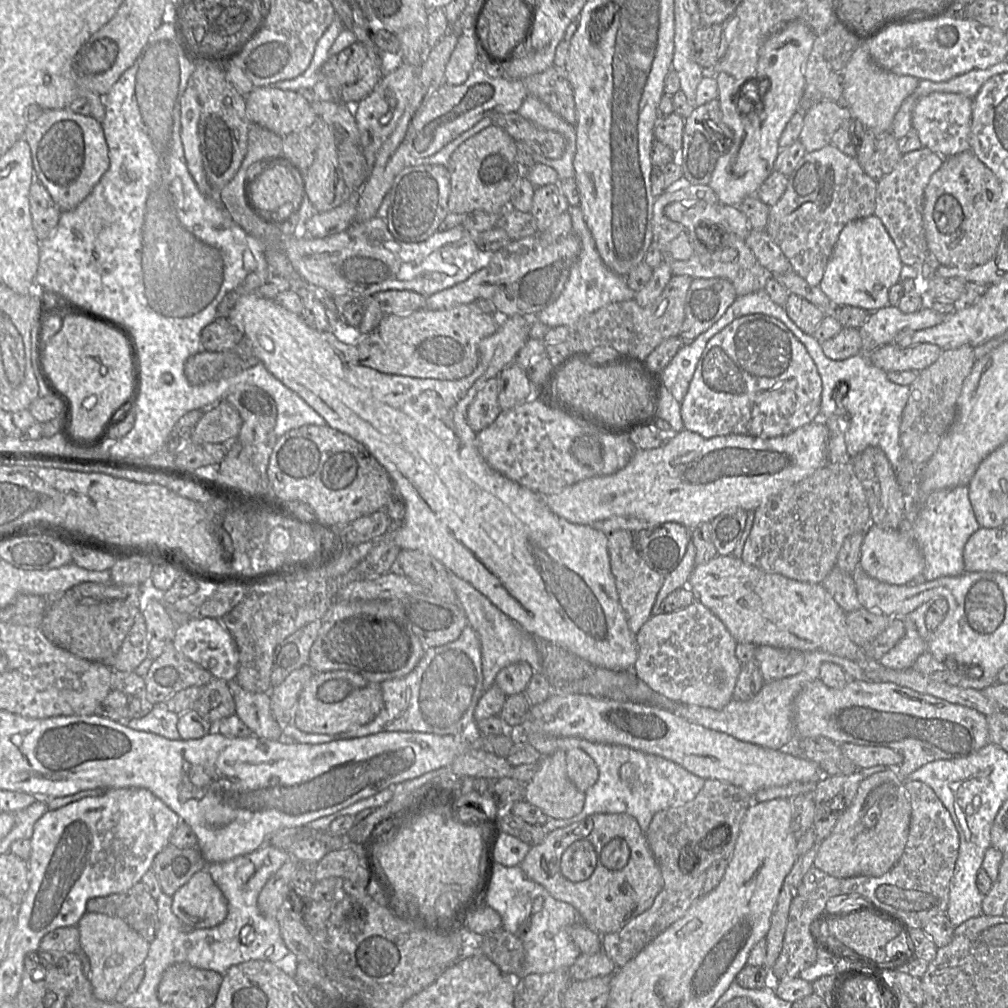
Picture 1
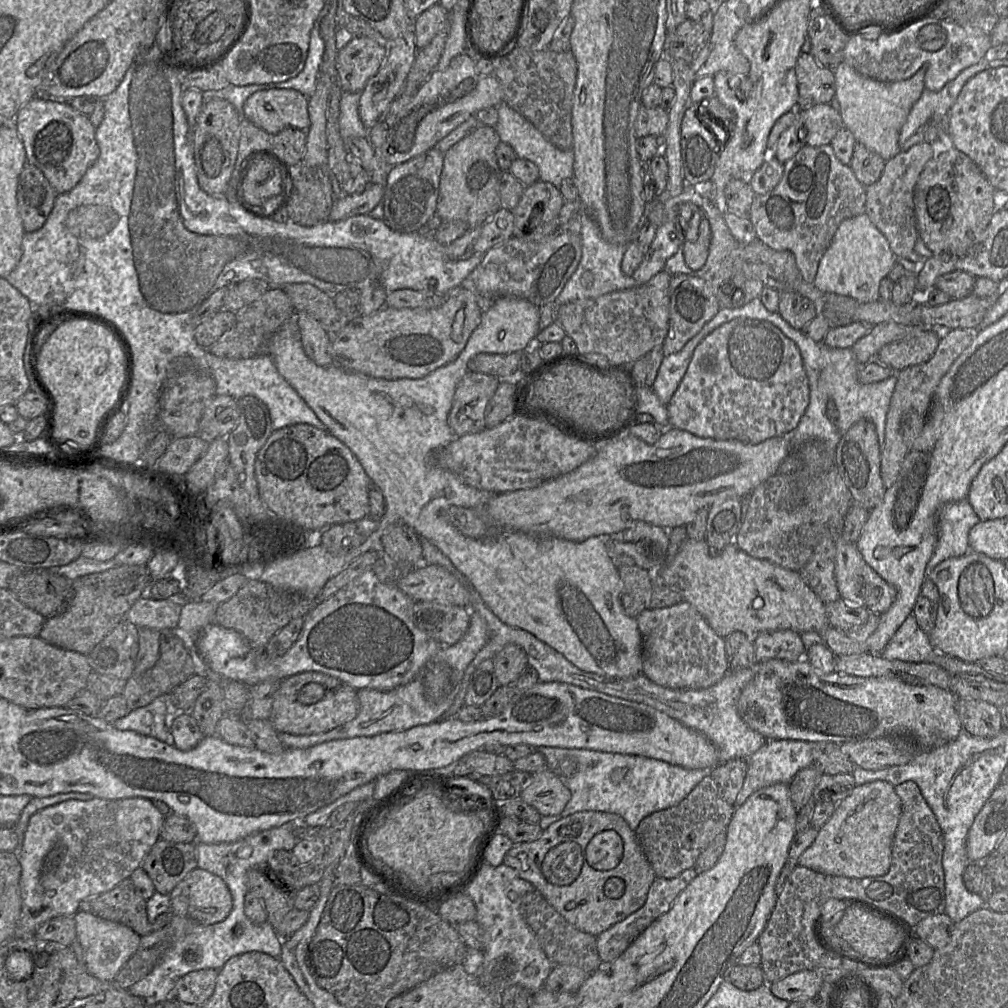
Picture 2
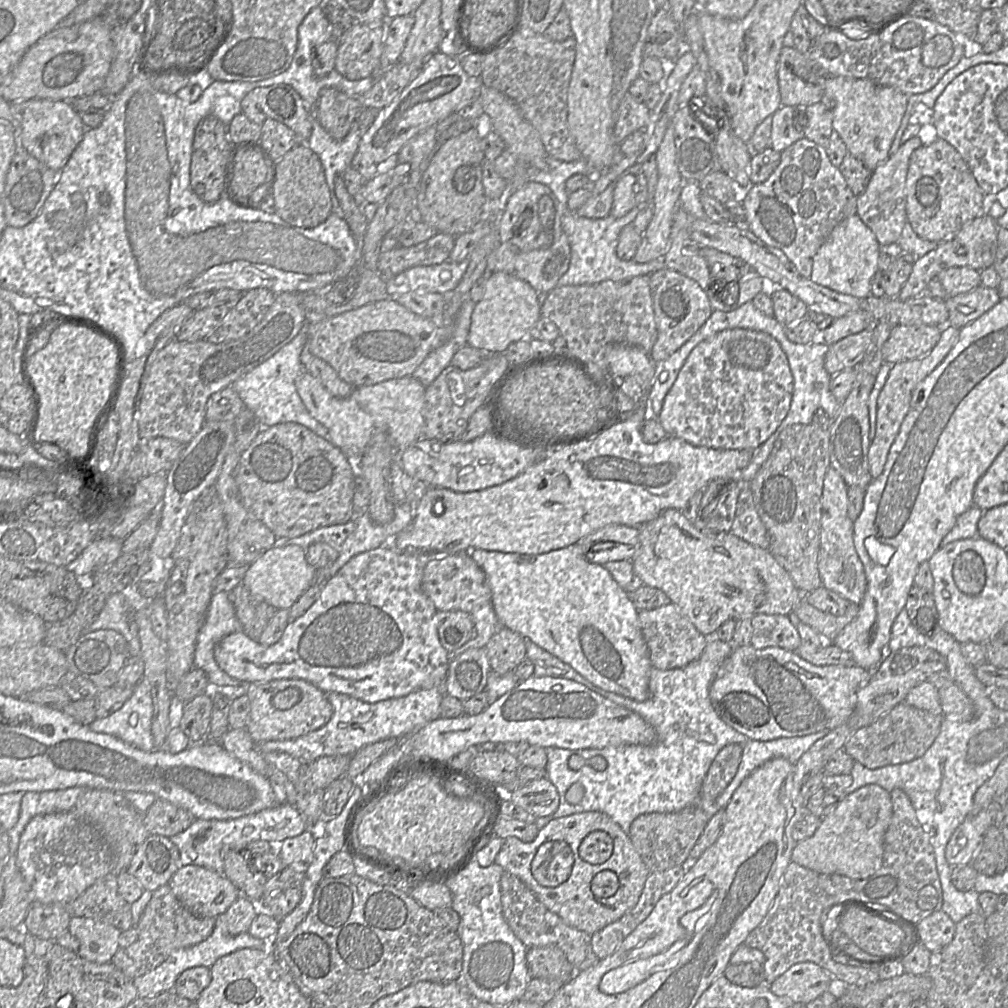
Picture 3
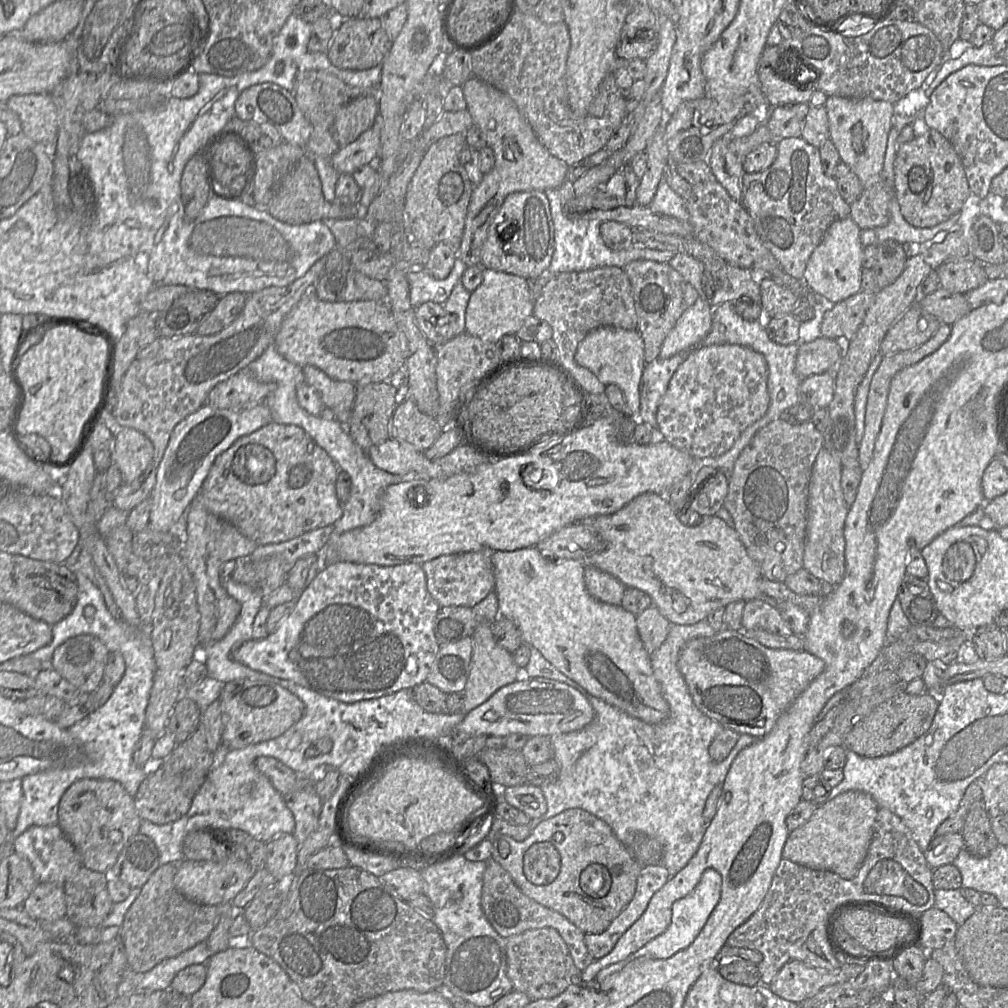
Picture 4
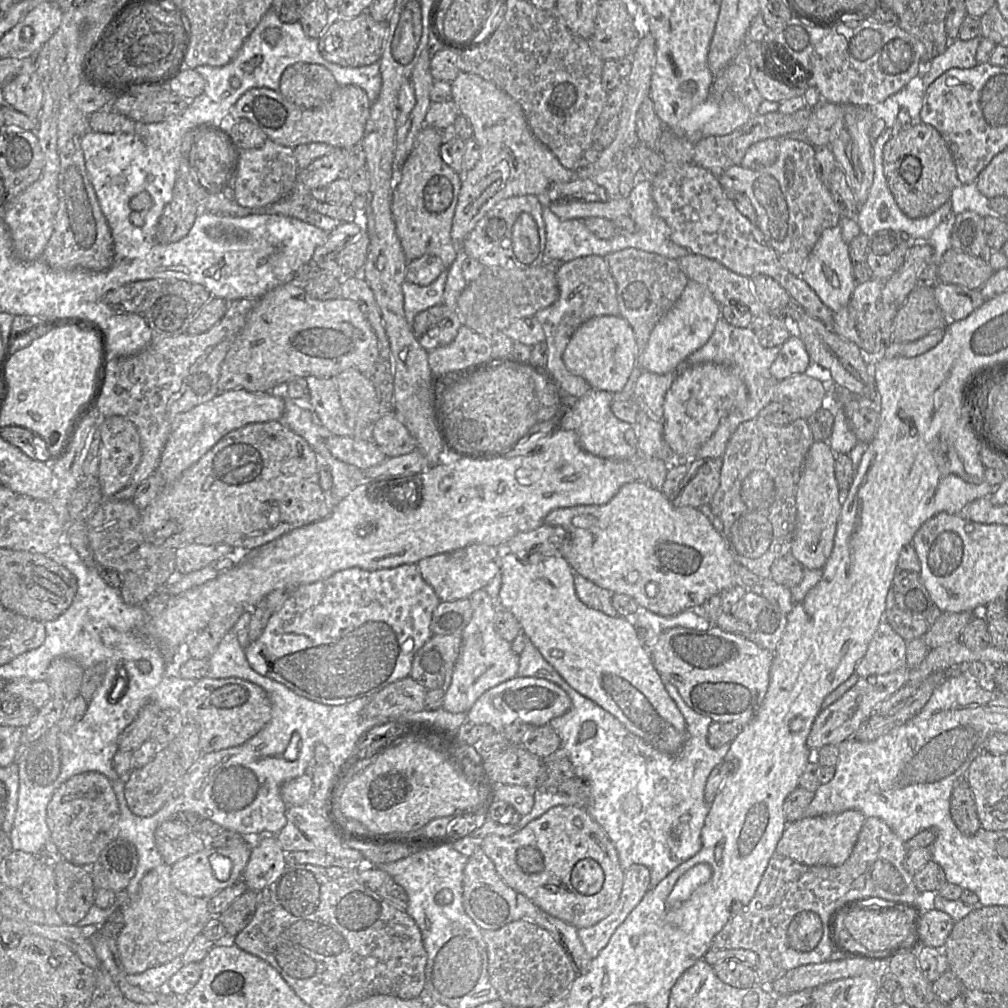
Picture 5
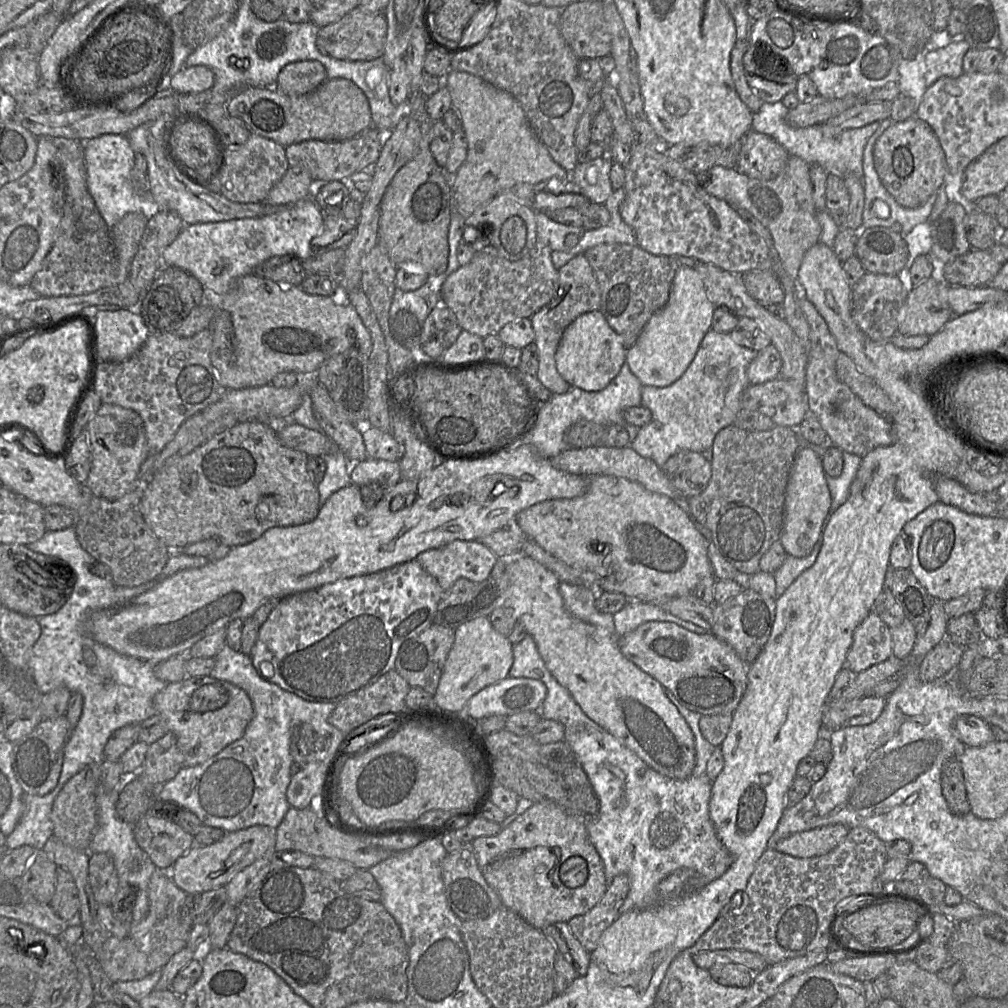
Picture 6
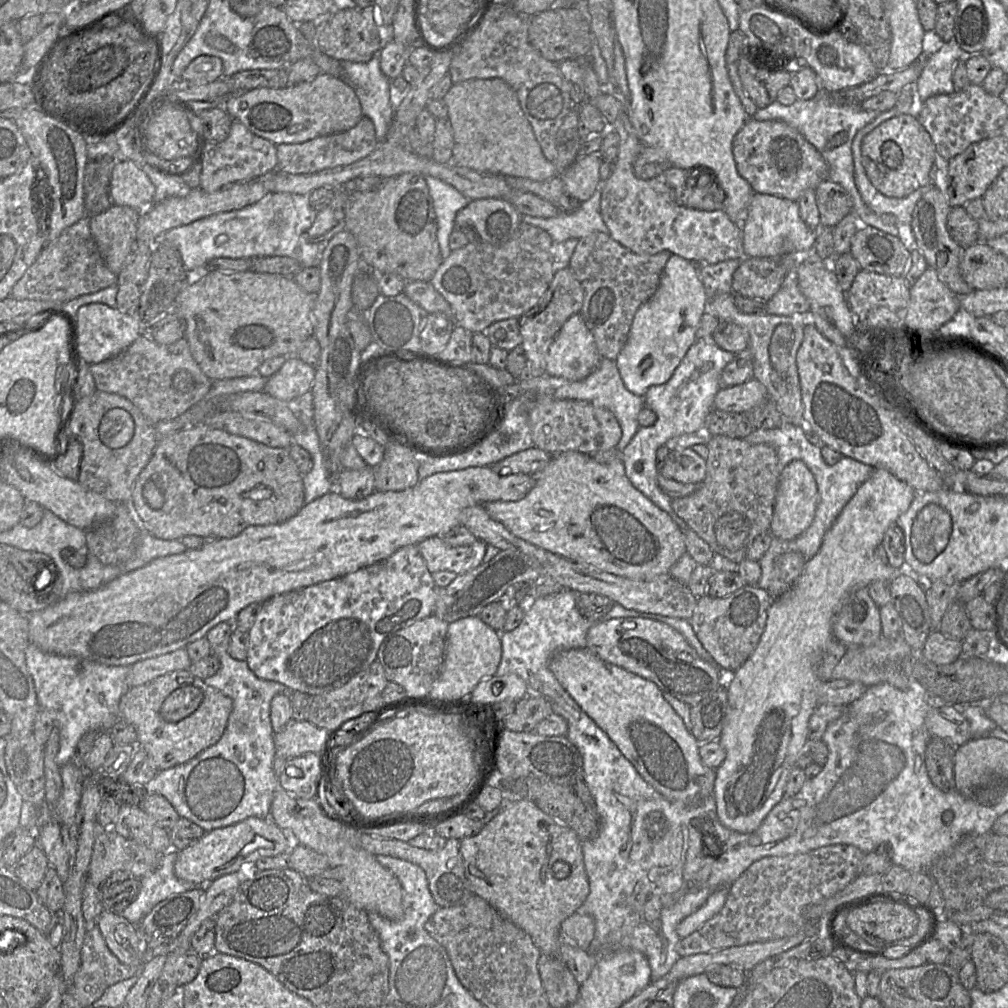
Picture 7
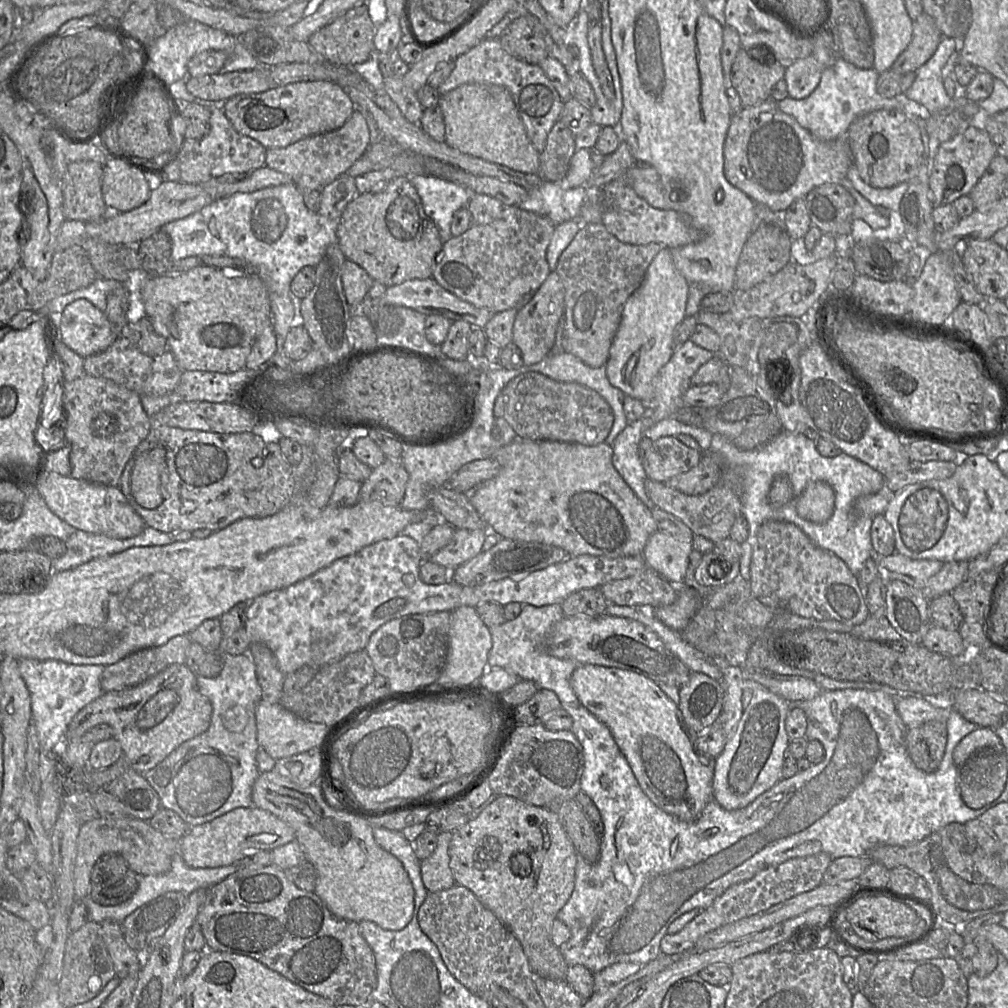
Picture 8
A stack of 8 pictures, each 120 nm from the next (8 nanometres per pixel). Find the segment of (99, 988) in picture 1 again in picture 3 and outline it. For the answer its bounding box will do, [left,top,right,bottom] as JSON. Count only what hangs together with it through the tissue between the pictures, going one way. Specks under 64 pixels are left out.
[69,916,122,964]

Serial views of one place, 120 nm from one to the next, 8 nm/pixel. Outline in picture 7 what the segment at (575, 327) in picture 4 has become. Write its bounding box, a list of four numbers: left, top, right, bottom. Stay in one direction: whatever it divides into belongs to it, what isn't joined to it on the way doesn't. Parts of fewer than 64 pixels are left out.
[519,267,584,377]

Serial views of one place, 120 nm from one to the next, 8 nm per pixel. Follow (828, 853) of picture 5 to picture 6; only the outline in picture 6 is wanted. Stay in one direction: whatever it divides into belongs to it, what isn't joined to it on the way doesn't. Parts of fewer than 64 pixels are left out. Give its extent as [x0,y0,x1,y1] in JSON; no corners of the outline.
[774,824,850,858]

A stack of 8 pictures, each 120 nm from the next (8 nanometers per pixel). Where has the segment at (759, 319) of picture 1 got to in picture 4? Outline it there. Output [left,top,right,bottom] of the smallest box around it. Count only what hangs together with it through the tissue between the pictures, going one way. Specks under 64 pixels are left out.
[657,344,768,461]

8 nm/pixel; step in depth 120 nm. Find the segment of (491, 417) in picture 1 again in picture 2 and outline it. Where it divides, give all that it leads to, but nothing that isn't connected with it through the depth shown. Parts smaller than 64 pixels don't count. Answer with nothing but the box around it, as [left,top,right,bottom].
[448,371,501,437]

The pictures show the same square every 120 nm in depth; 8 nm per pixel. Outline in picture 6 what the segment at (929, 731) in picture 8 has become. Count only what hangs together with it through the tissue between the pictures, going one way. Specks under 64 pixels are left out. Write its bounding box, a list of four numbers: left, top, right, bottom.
[941,758,971,816]

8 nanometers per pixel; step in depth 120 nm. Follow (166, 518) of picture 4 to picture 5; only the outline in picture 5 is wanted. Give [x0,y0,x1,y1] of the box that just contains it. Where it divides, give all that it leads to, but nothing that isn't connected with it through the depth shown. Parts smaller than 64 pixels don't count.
[157,389,284,484]

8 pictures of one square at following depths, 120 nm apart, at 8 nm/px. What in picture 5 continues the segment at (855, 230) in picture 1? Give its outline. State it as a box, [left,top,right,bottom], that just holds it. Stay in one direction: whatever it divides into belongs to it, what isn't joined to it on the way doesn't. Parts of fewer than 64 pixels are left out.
[802,225,857,312]

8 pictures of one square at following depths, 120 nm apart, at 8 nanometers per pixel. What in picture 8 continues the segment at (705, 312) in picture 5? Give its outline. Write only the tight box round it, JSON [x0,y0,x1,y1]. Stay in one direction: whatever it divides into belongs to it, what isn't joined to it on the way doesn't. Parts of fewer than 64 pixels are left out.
[605,248,690,401]

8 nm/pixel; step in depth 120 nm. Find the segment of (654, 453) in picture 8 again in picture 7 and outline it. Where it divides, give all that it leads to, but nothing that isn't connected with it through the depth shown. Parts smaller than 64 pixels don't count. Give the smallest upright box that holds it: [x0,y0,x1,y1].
[658,448,706,483]

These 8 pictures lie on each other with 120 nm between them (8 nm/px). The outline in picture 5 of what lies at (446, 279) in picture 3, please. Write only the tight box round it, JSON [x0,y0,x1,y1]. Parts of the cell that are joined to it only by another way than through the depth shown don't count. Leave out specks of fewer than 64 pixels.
[402,268,448,327]

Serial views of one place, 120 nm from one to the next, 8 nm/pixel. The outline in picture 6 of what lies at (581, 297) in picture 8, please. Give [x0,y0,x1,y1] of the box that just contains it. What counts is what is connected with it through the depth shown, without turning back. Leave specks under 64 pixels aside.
[583,243,681,349]

